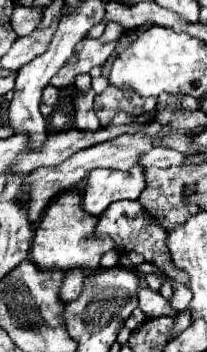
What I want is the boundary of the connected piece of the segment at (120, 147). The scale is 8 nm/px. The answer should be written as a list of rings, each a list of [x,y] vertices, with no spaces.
[[[162,126],[162,130],[158,134],[154,134],[154,136],[146,134],[144,130],[138,130],[136,134],[122,134],[118,138],[108,140],[108,142],[100,142],[96,146],[84,148],[78,154],[72,154],[68,160],[64,160],[58,166],[46,166],[46,168],[38,168],[38,170],[30,172],[28,178],[26,178],[26,198],[30,198],[30,222],[36,222],[42,216],[42,212],[46,210],[46,206],[50,204],[50,200],[54,200],[64,190],[70,190],[72,186],[76,186],[90,170],[94,170],[94,168],[130,170],[132,166],[140,164],[142,154],[156,148],[158,142],[162,142],[162,138],[170,136],[170,134],[172,134],[170,126]]]

